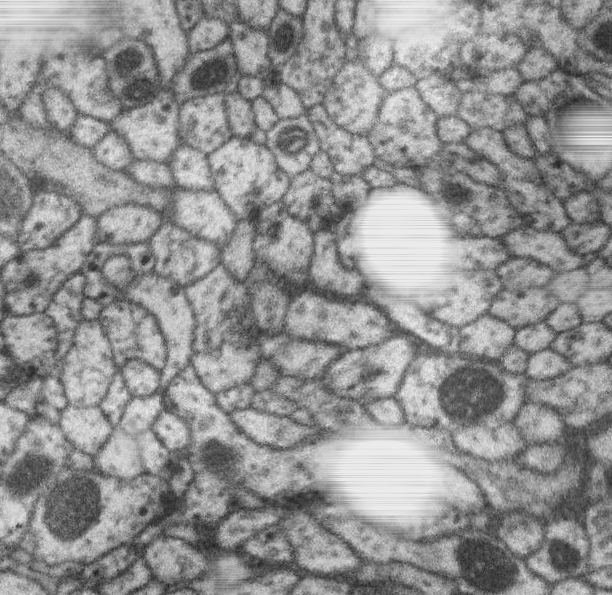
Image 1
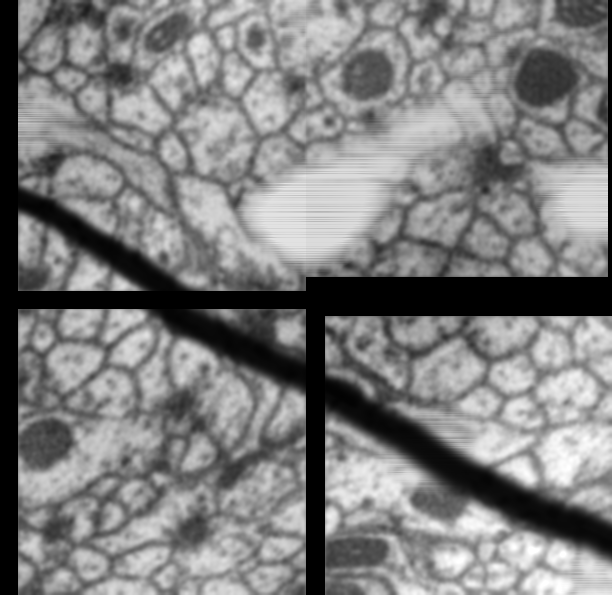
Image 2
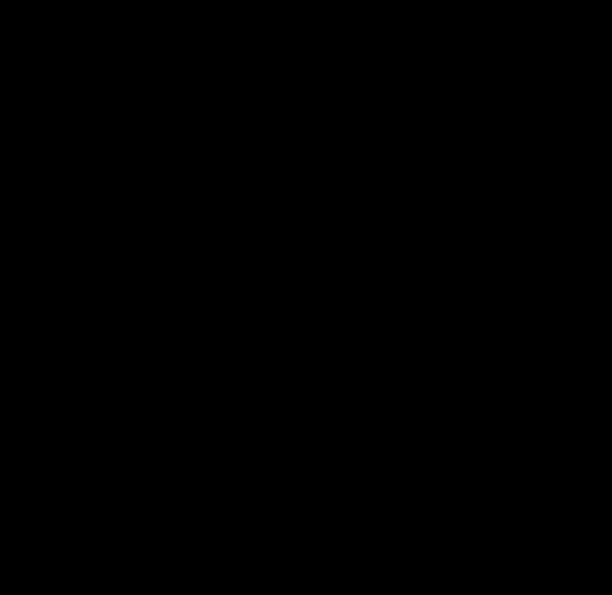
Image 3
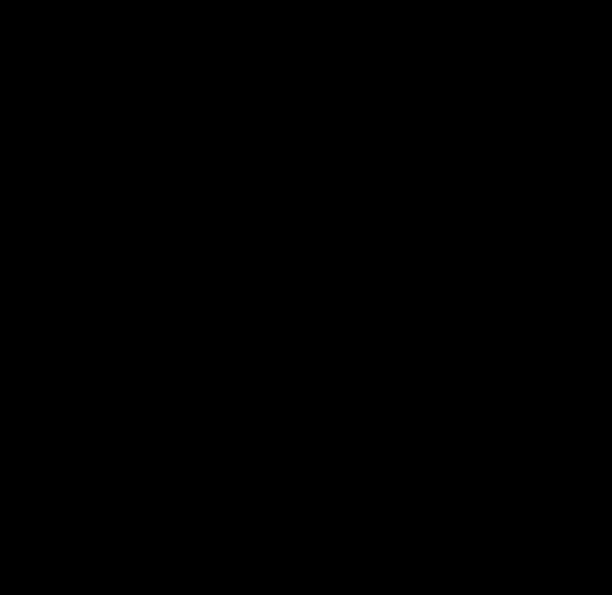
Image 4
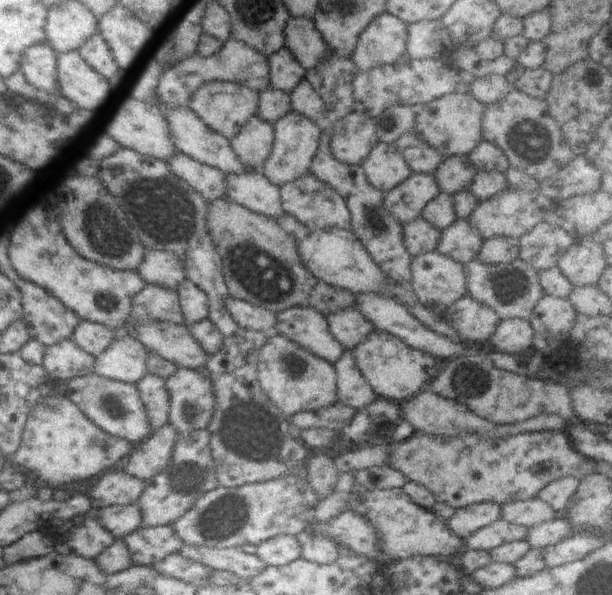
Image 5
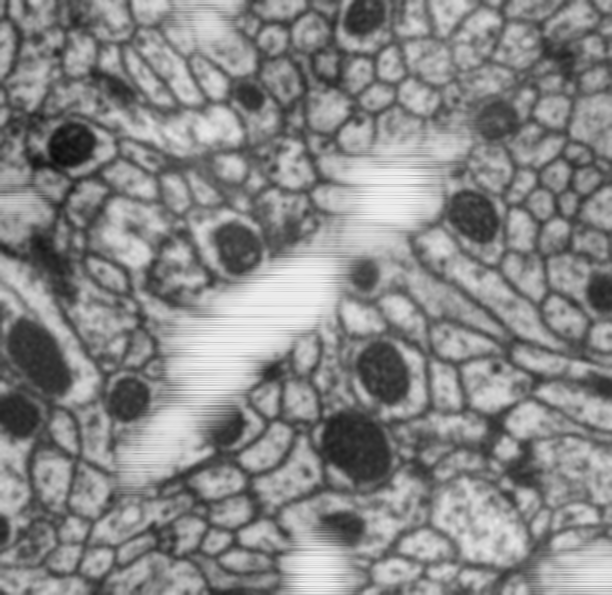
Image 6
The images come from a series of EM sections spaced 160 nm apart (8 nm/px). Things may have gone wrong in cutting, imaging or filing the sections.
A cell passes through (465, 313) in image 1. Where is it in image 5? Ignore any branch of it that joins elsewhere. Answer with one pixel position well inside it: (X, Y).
(459, 242)

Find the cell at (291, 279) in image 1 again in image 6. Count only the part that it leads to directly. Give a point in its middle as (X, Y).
(356, 136)

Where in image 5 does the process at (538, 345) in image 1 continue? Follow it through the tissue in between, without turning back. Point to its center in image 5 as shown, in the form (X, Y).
(509, 289)

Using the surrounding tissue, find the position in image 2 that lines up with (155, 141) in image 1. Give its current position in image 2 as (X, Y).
(124, 100)

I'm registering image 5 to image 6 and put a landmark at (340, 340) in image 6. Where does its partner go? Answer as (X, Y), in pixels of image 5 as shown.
(236, 333)

